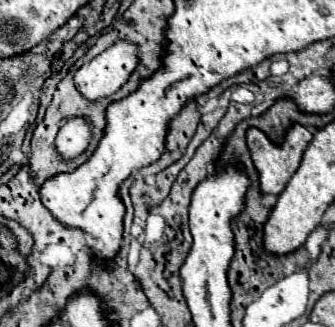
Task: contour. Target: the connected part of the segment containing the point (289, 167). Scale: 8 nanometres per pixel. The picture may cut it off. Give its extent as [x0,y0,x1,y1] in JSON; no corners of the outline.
[247,125,313,193]

